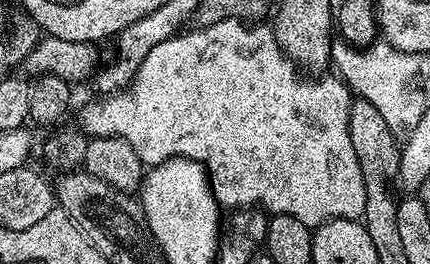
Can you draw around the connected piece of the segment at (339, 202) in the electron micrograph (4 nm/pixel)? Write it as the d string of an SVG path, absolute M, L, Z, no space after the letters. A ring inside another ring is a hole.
M226 16L224 18L218 18L208 23L210 26L205 26L202 30L193 30L190 34L186 32L178 32L173 35L172 38L163 40L159 44L155 44L155 48L151 48L151 52L147 52L147 56L143 60L143 64L138 68L137 74L133 78L132 82L128 86L110 93L102 102L89 102L81 110L81 122L79 121L80 129L84 130L86 134L92 137L111 137L117 135L122 137L123 140L127 140L128 144L131 144L135 148L135 152L138 153L139 160L141 160L146 167L152 168L157 166L160 162L166 162L168 158L190 158L195 160L200 166L205 167L205 173L209 175L209 186L213 189L213 195L217 201L217 205L222 208L264 208L270 215L274 214L286 214L287 216L295 216L299 220L303 220L303 224L307 224L310 228L316 228L321 225L322 222L331 220L332 218L356 218L360 219L365 212L365 189L363 188L363 172L359 172L359 160L355 160L355 148L351 148L351 136L349 135L349 103L351 101L348 93L341 94L337 98L337 86L339 82L336 77L325 78L329 76L306 76L297 67L295 63L289 58L285 57L285 54L279 48L279 44L275 40L273 35L272 25L265 24L265 26L257 26L261 24L250 24L248 21L242 20L237 16Z

